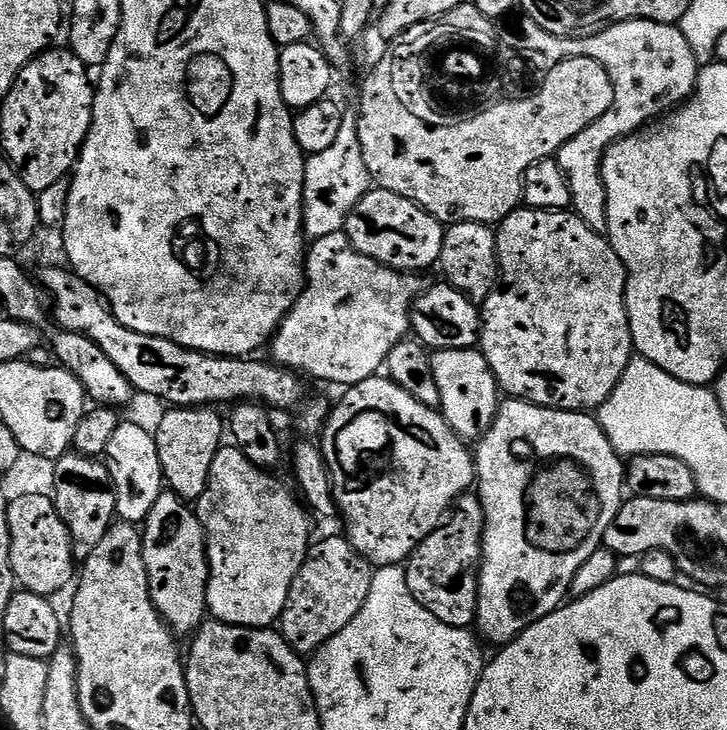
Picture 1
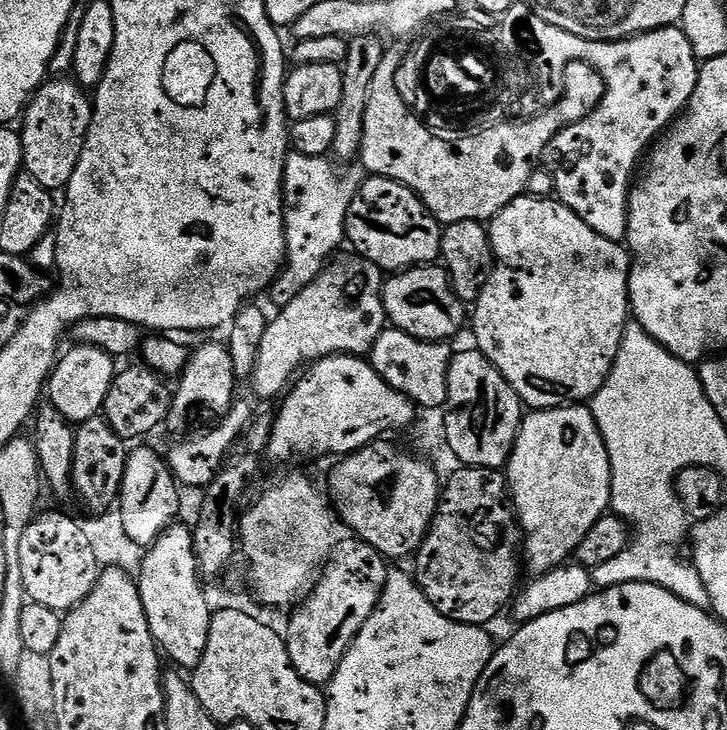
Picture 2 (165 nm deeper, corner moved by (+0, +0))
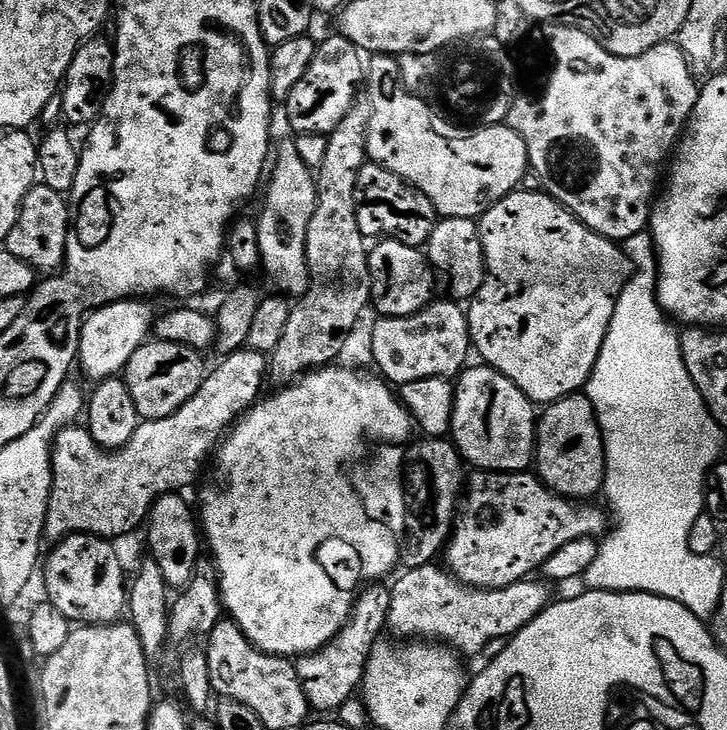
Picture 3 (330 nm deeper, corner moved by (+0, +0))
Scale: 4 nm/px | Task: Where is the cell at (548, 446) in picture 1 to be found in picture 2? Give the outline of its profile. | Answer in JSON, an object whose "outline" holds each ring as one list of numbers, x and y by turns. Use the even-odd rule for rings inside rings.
{"outline":[[569,404,562,408,542,408,532,410,521,419,520,432,516,435,516,441,512,447,512,454,508,458,506,465,506,479,508,482,508,491,510,493,510,503,518,517,518,523,523,536,522,540,522,560,532,574,543,574,556,568,559,564,565,563,577,550,582,542,582,538,586,538,586,534,590,534,590,530,594,530,594,522,598,522,610,508,611,502,611,466,608,451,604,445,602,434,596,425,596,419,592,416,591,407,581,406,580,404]]}

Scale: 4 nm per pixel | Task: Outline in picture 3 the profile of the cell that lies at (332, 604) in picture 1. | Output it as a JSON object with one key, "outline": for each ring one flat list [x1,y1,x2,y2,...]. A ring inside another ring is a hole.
{"outline":[[368,586,357,595,348,621,342,626,330,643,317,652,311,652,295,661,296,673,302,690,308,699,309,709,332,712,340,708,364,683,364,671,372,648,381,639,380,631,385,631,390,610,391,591,384,586]]}

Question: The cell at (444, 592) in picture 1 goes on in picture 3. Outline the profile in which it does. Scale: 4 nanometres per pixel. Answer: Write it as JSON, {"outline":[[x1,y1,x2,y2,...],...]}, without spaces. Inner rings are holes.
{"outline":[[476,470,471,473,470,479,466,484,466,495,462,500,462,507,459,509,455,524,452,525,452,535,446,545,446,557,448,556,447,571,451,572,461,584,468,584,471,588,505,588,511,584,516,584,520,580,529,579,535,570,543,569,544,564,550,558,550,554,554,554,554,550,562,550,562,546,566,546,566,542,574,542,583,536,600,538,609,531,610,516,603,508,595,508,592,502,575,502,567,497,560,497,546,487,540,480,539,476,531,471,526,472,489,472,487,470]]}

